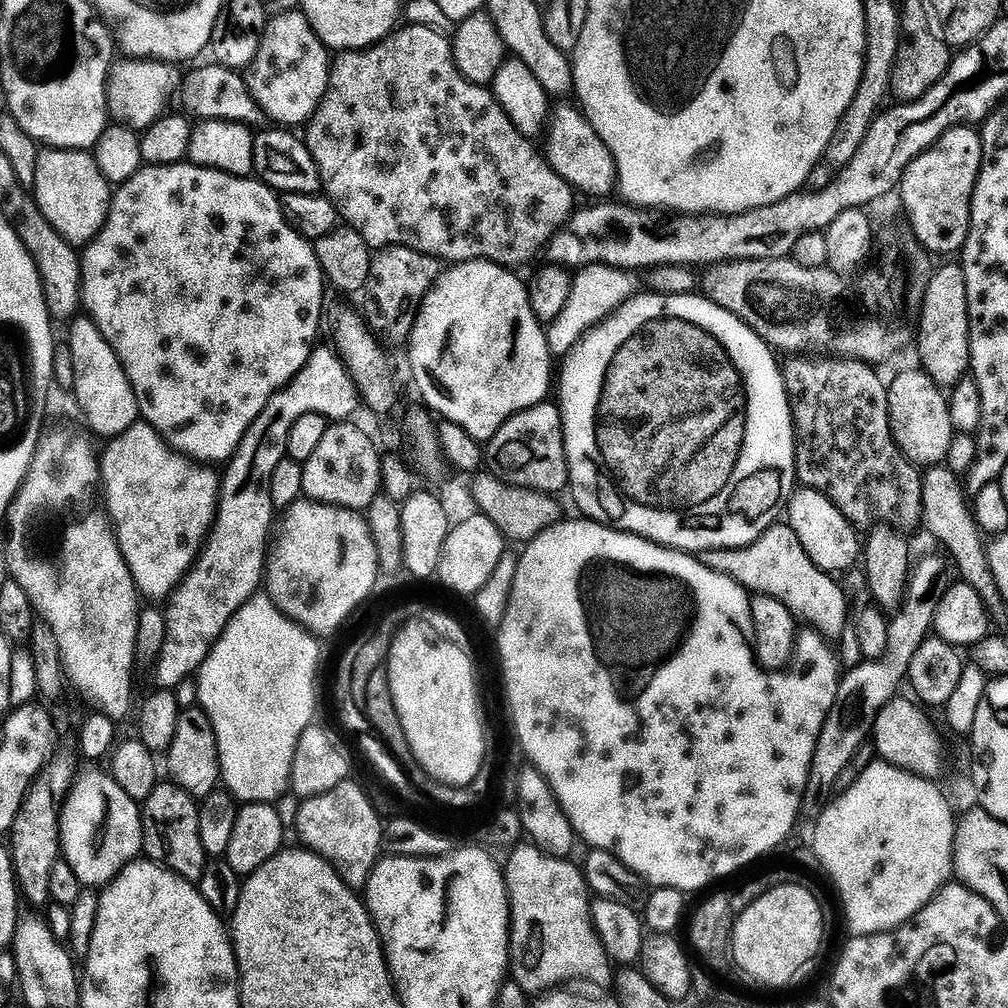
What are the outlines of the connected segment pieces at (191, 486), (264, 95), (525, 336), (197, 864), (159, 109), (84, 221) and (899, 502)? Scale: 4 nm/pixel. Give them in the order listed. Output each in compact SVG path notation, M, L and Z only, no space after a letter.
M138 422L121 436L115 437L112 444L102 452L102 488L112 495L111 511L120 515L120 524L128 537L123 537L120 549L124 561L136 579L141 597L167 601L183 583L185 576L192 571L205 541L216 521L217 508L220 505L221 477L212 466L205 466L176 451L171 443L157 429L147 422Z
M303 12L273 15L260 36L258 54L246 69L248 89L269 121L280 126L307 125L328 89L330 52L316 36Z
M467 260L464 264L454 264L445 267L440 276L434 282L434 286L426 294L424 305L421 306L419 314L416 316L416 325L412 331L412 338L406 345L408 360L412 363L412 376L416 379L416 384L420 387L420 392L424 395L424 400L443 419L450 424L456 424L462 431L466 431L479 442L487 442L496 435L496 431L511 417L520 412L525 412L527 408L534 407L535 404L545 403L548 387L554 384L554 368L552 363L554 357L548 348L548 334L545 325L540 322L532 309L532 297L529 289L524 289L524 284L519 280L515 271L509 270L503 264L493 264L491 260Z
M161 782L143 805L145 845L160 843L164 847L162 863L165 868L189 882L199 882L206 874L210 857L204 848L200 829L201 805L187 790L175 782Z
M151 58L117 59L108 71L108 114L125 128L143 130L165 115L168 95L173 95L178 76L172 73L173 65Z
M44 150L38 155L34 195L42 214L73 246L87 246L96 239L108 221L113 185L102 174L95 155L88 150Z
M808 354L789 355L786 362L783 361L782 371L784 385L788 391L788 401L792 407L792 424L796 427L796 479L803 487L813 488L815 492L823 492L828 501L849 520L853 528L863 530L868 534L877 529L888 529L893 533L908 534L911 528L920 528L924 519L922 472L917 465L910 463L897 446L892 433L891 410L888 408L889 389L880 381L880 376L873 365L861 360L849 358L835 358L836 360L815 360Z

